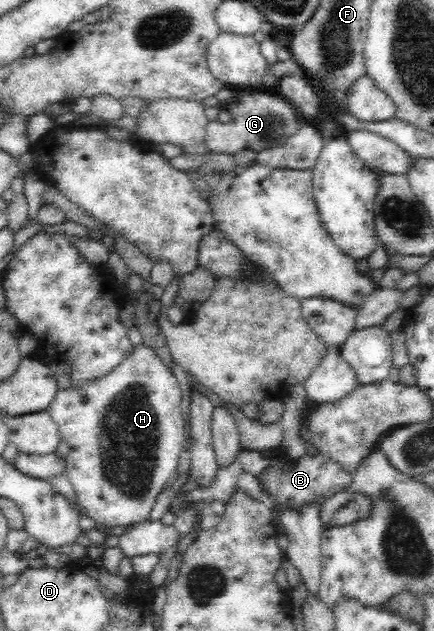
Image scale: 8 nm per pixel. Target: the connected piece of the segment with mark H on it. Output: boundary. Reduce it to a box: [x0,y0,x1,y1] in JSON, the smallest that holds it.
[47,344,184,527]

